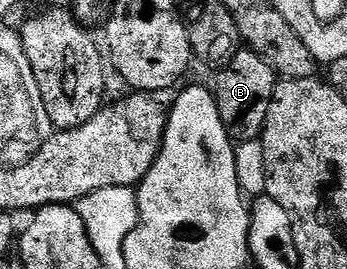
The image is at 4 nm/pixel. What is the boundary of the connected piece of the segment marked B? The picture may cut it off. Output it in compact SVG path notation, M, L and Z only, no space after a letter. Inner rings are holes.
M240 49L234 58L216 75L214 94L220 116L225 124L236 126L235 134L244 141L256 141L261 138L264 123L268 120L268 105L276 94L278 74L267 60L251 49ZM228 67L228 68L227 68ZM233 123L233 124L232 124Z

